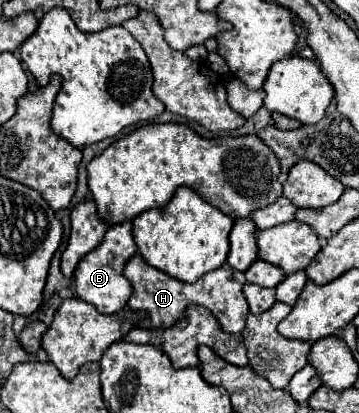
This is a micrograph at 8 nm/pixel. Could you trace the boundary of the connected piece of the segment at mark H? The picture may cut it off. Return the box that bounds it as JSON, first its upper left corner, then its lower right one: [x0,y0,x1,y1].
[123,254,249,334]

